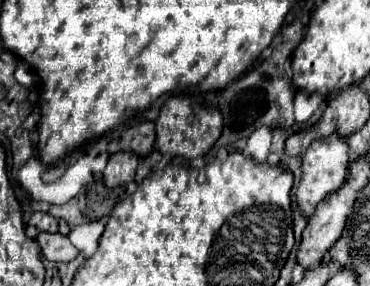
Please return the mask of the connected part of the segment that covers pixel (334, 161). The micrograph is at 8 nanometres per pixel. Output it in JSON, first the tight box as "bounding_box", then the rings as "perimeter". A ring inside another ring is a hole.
{"bounding_box":[296,135,350,217],"perimeter":[[[330,135],[328,139],[316,139],[306,149],[306,153],[302,155],[302,179],[296,189],[296,203],[304,217],[310,217],[320,201],[324,201],[338,187],[342,187],[348,175],[348,167],[350,167],[348,163],[350,163],[350,155],[348,155],[346,139],[340,139],[338,135]]]}

